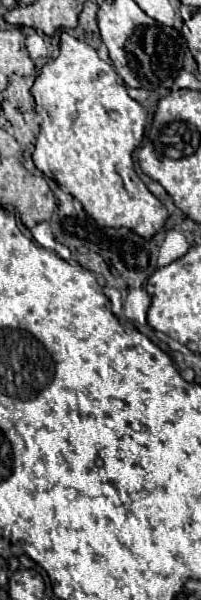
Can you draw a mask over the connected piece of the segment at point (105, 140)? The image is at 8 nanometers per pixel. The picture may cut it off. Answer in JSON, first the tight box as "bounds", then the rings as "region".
{"bounds":[30,32,168,238],"region":[[[62,32],[58,58],[42,66],[30,92],[36,100],[36,112],[42,116],[40,136],[32,154],[36,168],[54,178],[60,190],[80,200],[86,214],[92,216],[96,224],[104,228],[124,226],[142,238],[152,238],[164,226],[168,212],[164,204],[138,178],[132,160],[132,152],[141,145],[144,138],[148,112],[128,96],[124,84],[118,82],[116,70],[108,62],[100,60],[98,52],[92,46]]]}

